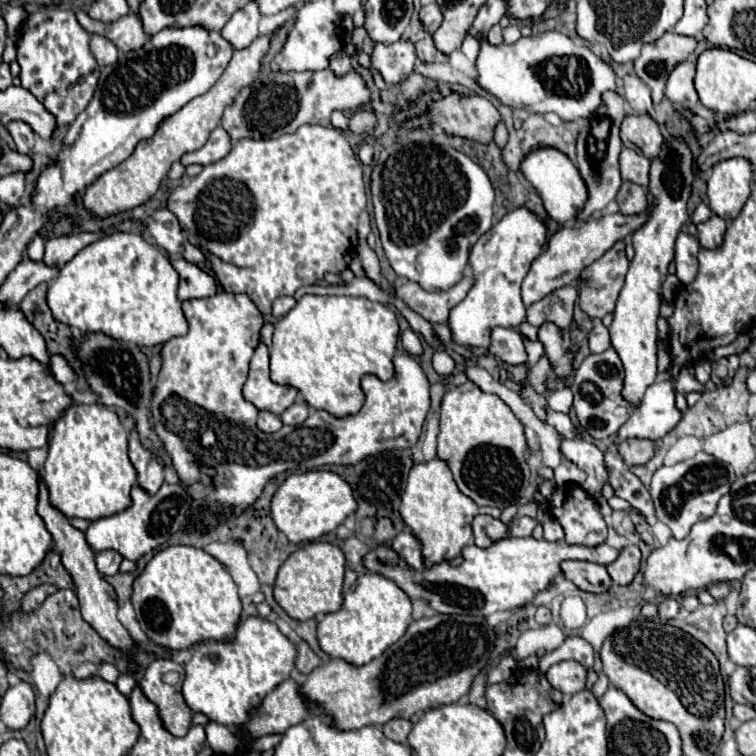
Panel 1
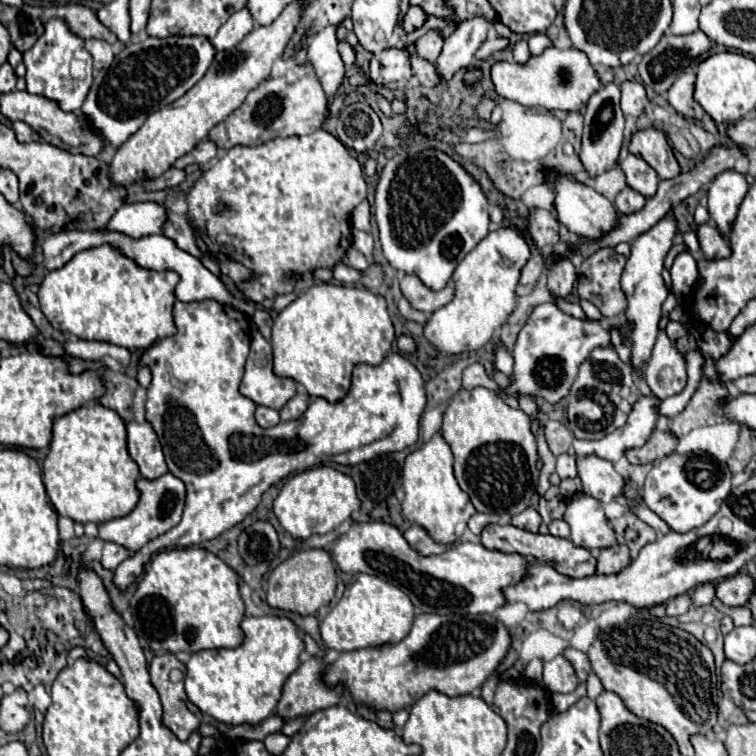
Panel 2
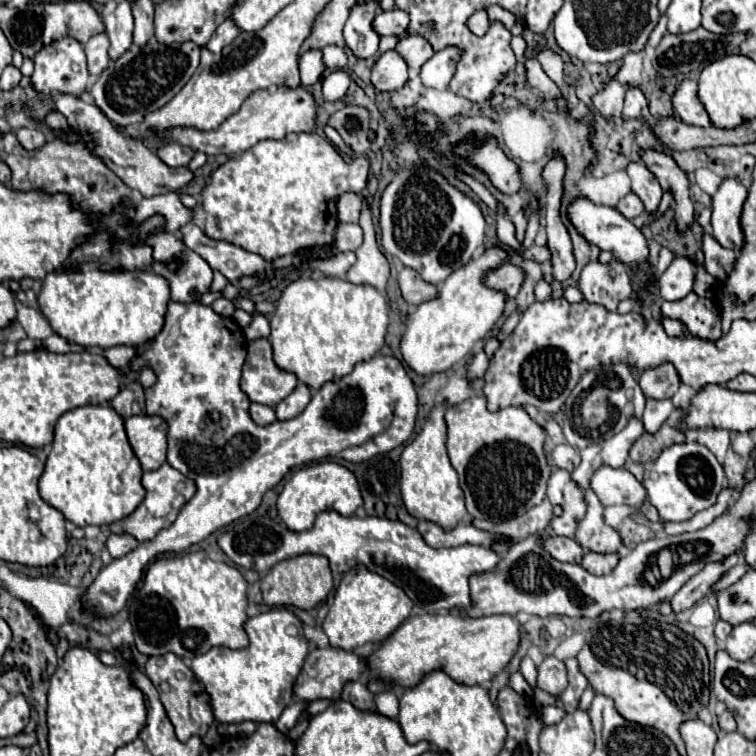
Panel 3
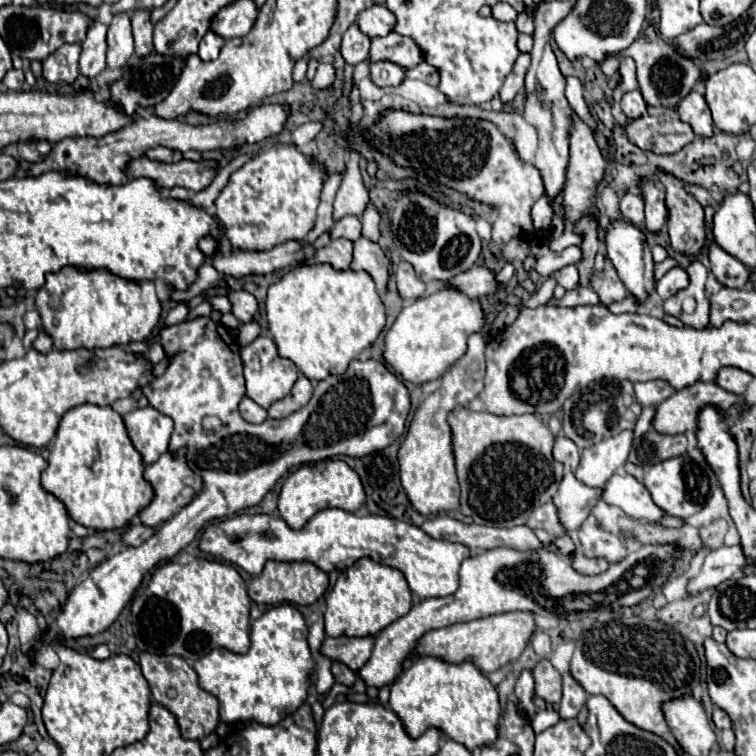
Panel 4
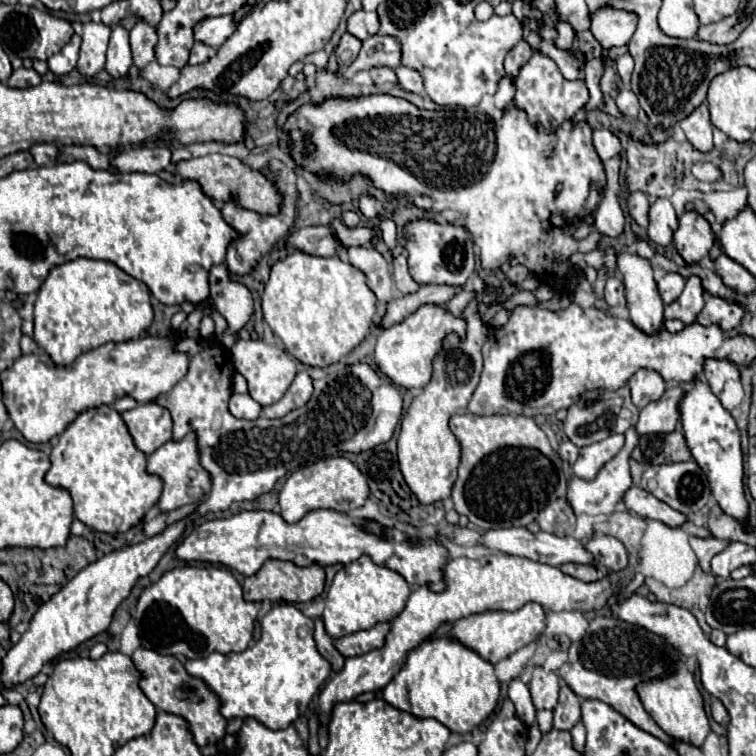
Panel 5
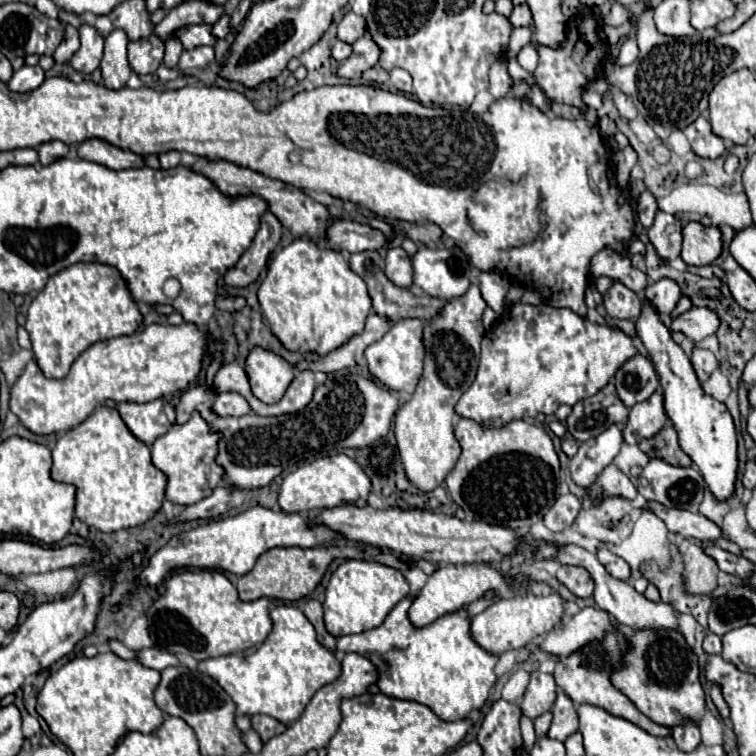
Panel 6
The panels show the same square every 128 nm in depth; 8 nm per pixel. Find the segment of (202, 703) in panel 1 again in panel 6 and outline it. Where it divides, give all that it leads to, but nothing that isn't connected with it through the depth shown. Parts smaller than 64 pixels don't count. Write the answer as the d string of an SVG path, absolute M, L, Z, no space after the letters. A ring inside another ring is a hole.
M280 604L270 612L272 632L254 654L226 654L198 662L198 670L214 678L234 700L236 716L266 714L284 724L300 718L312 696L340 676L340 662L318 640L310 620L296 608ZM146 648L146 650L140 650L140 656L138 656L138 662L142 662L144 666L148 668L154 668L154 670L164 670L168 666L180 666L180 660L170 654L170 652L160 652L156 648Z

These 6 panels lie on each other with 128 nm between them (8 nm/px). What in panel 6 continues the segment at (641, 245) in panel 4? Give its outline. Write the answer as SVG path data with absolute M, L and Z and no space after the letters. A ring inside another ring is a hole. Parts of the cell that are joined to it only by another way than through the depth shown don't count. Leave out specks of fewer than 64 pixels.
M648 298L642 300L642 310L640 316L636 318L636 336L644 342L646 350L650 352L654 368L664 386L664 408L680 436L680 448L700 468L714 498L728 500L734 494L736 476L738 476L738 452L736 452L738 440L728 408L704 392L702 382L698 380L690 364L690 358L672 340L670 330L662 322L662 316Z

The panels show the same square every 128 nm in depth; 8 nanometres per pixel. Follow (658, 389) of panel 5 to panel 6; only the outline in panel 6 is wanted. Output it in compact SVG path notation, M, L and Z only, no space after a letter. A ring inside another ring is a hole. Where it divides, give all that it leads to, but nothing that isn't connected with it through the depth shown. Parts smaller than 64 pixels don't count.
M634 356L632 360L628 360L628 364L624 364L620 372L616 372L614 382L618 396L628 408L648 400L648 396L652 396L660 386L654 364L644 356Z

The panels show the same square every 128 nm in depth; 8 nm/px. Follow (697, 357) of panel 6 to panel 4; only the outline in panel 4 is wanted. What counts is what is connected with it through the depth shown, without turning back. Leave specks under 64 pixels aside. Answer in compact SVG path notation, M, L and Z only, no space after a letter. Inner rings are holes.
M722 368L720 376L716 380L718 386L722 386L724 390L734 392L734 394L742 394L750 382L752 382L752 376L740 368Z

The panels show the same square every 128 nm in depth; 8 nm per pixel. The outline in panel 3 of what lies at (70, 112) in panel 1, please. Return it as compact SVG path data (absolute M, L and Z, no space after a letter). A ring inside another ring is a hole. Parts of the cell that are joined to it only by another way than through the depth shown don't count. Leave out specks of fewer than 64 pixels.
M72 38L54 40L54 42L42 46L42 50L32 60L34 60L32 88L36 92L42 92L42 94L60 92L60 94L72 94L72 96L82 96L86 92L90 74L88 74L88 68L86 68L84 48L78 40L72 40Z

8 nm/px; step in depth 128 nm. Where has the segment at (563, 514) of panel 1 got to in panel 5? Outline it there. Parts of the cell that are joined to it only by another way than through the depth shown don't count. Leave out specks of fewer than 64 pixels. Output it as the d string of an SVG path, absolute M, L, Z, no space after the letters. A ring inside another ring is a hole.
M594 534L584 548L594 556L594 560L608 568L608 570L622 570L628 566L628 552L624 548L624 544L618 538L612 536L604 536L604 534Z

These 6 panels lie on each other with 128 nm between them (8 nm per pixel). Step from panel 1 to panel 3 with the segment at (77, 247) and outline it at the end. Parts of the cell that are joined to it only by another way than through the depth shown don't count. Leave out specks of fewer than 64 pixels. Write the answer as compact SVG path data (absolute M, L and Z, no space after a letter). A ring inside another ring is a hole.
M176 192L142 198L134 206L132 224L144 224L152 216L164 216L164 228L172 234L176 234L180 226L184 226L186 222L192 220L192 212L188 208L184 208L184 204L176 196Z

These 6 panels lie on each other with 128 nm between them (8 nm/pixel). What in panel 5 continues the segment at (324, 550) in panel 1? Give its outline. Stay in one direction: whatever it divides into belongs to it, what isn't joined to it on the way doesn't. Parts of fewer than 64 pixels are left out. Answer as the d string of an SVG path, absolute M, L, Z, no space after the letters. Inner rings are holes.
M266 560L264 566L258 570L258 574L248 576L242 584L244 588L244 598L252 600L252 602L262 602L262 600L270 600L270 602L308 602L314 600L316 596L322 594L324 590L324 568L320 568L318 564L306 566L306 568L298 568L292 562L284 562L284 560Z

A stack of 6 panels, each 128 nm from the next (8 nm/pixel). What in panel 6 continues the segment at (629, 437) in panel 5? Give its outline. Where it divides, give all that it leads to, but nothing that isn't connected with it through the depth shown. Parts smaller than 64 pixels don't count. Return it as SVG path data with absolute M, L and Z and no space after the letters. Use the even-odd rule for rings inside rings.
M614 464L606 466L598 474L598 478L594 480L594 484L590 484L586 488L584 498L590 498L592 506L598 506L598 504L602 504L602 500L612 498L612 496L626 498L626 500L634 500L638 496L636 486L632 484L632 480L618 466L614 466Z

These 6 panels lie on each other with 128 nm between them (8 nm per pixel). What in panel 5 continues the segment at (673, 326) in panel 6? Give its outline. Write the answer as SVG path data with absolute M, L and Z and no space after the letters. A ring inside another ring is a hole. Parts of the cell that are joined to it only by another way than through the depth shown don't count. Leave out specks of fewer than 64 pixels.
M706 294L706 306L698 314L696 322L698 324L720 324L720 328L724 328L728 332L740 324L744 314L746 314L746 310L740 302Z

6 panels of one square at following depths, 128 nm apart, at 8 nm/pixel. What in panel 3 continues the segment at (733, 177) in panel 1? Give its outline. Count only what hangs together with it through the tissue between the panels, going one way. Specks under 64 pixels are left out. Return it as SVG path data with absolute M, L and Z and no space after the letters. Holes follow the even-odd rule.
M724 178L712 196L714 238L734 252L740 250L744 236L740 232L740 212L746 200L746 188L738 178Z

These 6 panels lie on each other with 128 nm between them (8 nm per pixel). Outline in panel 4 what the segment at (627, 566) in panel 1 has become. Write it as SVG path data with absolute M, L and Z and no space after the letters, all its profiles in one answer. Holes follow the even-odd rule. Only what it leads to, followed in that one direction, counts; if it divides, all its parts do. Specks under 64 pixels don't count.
M576 554L572 558L572 566L584 574L602 574L608 570L610 564L604 558L588 558L584 554Z

